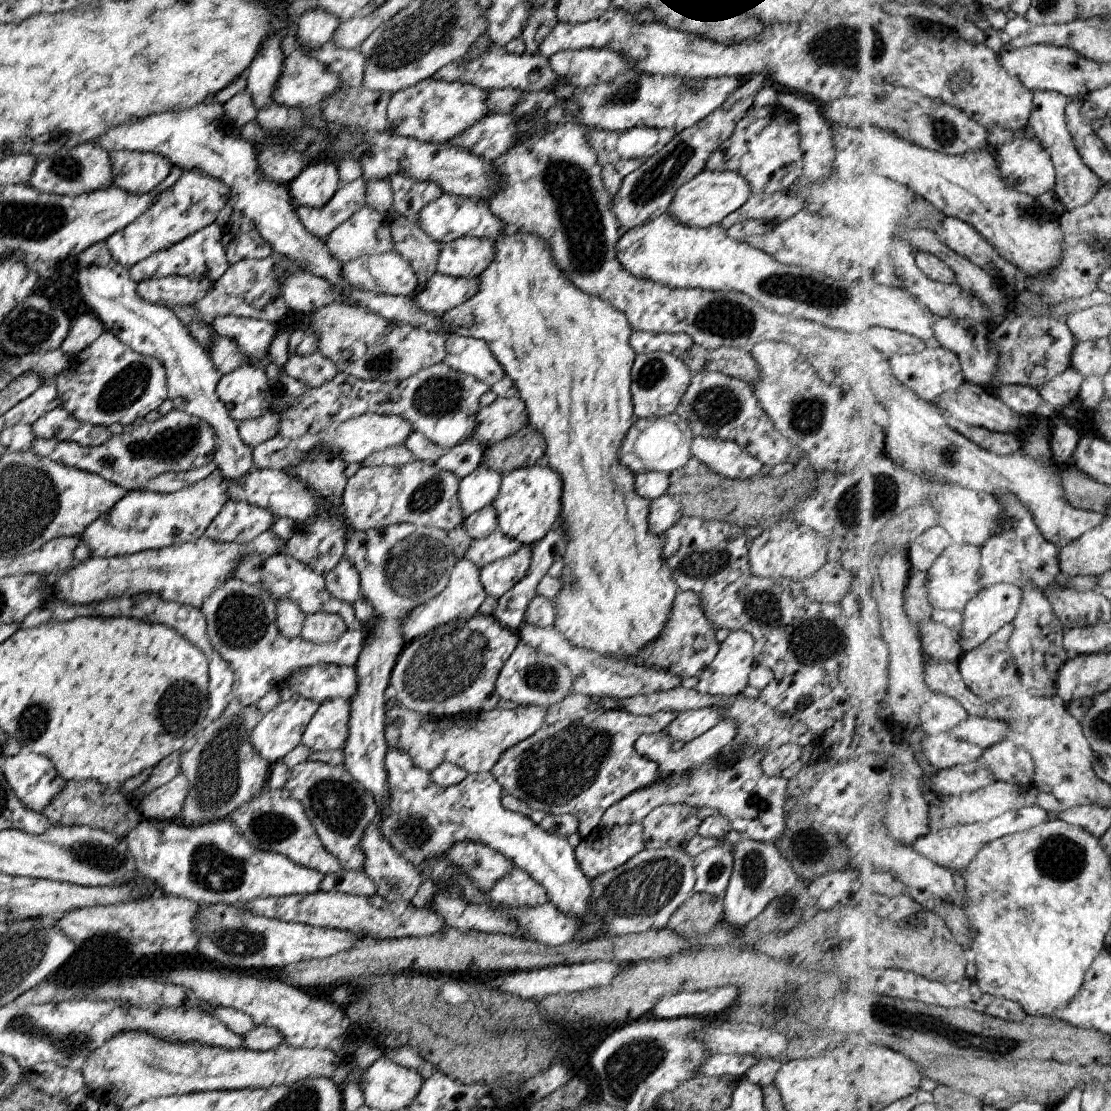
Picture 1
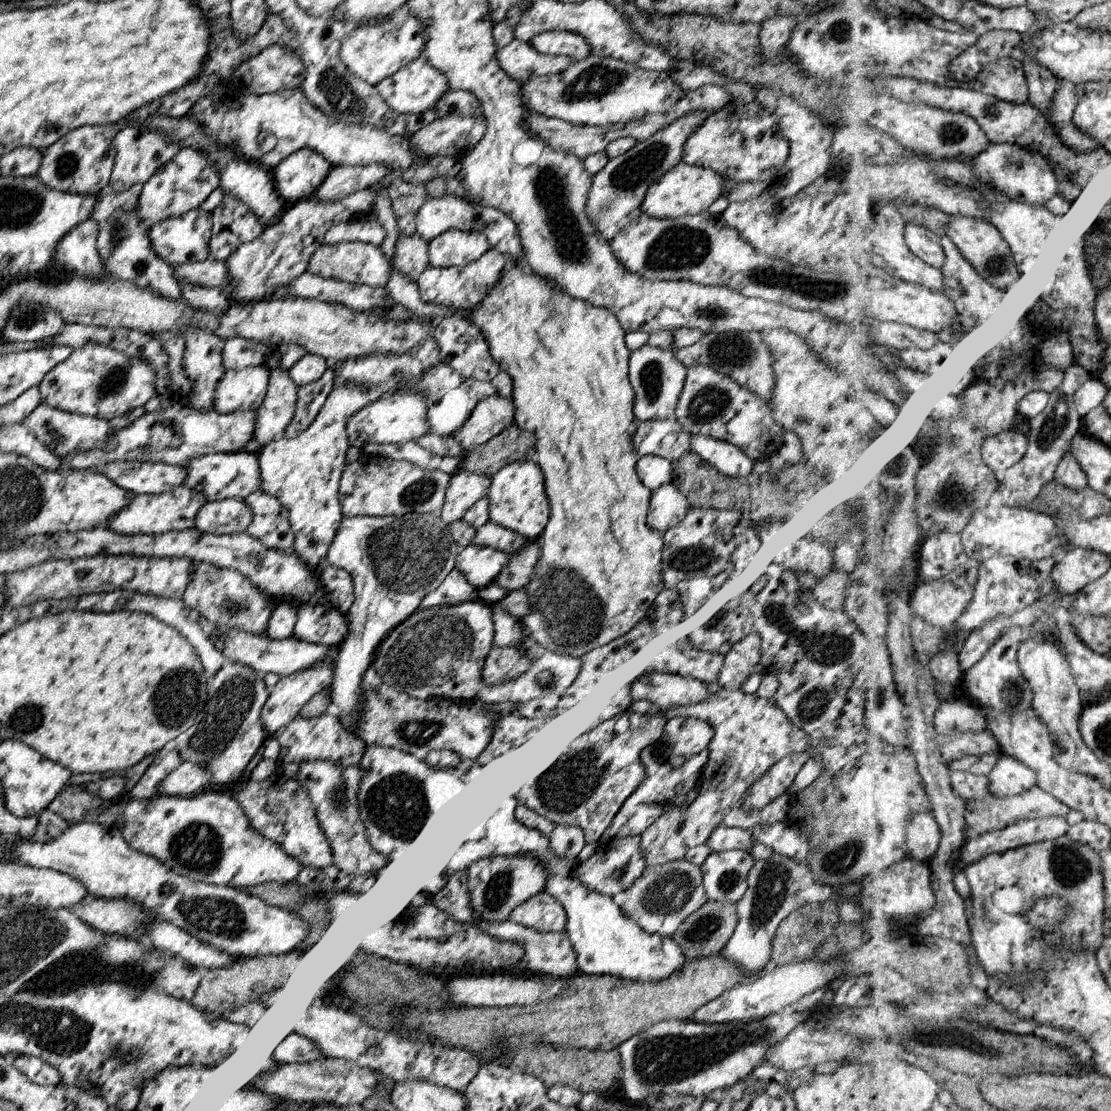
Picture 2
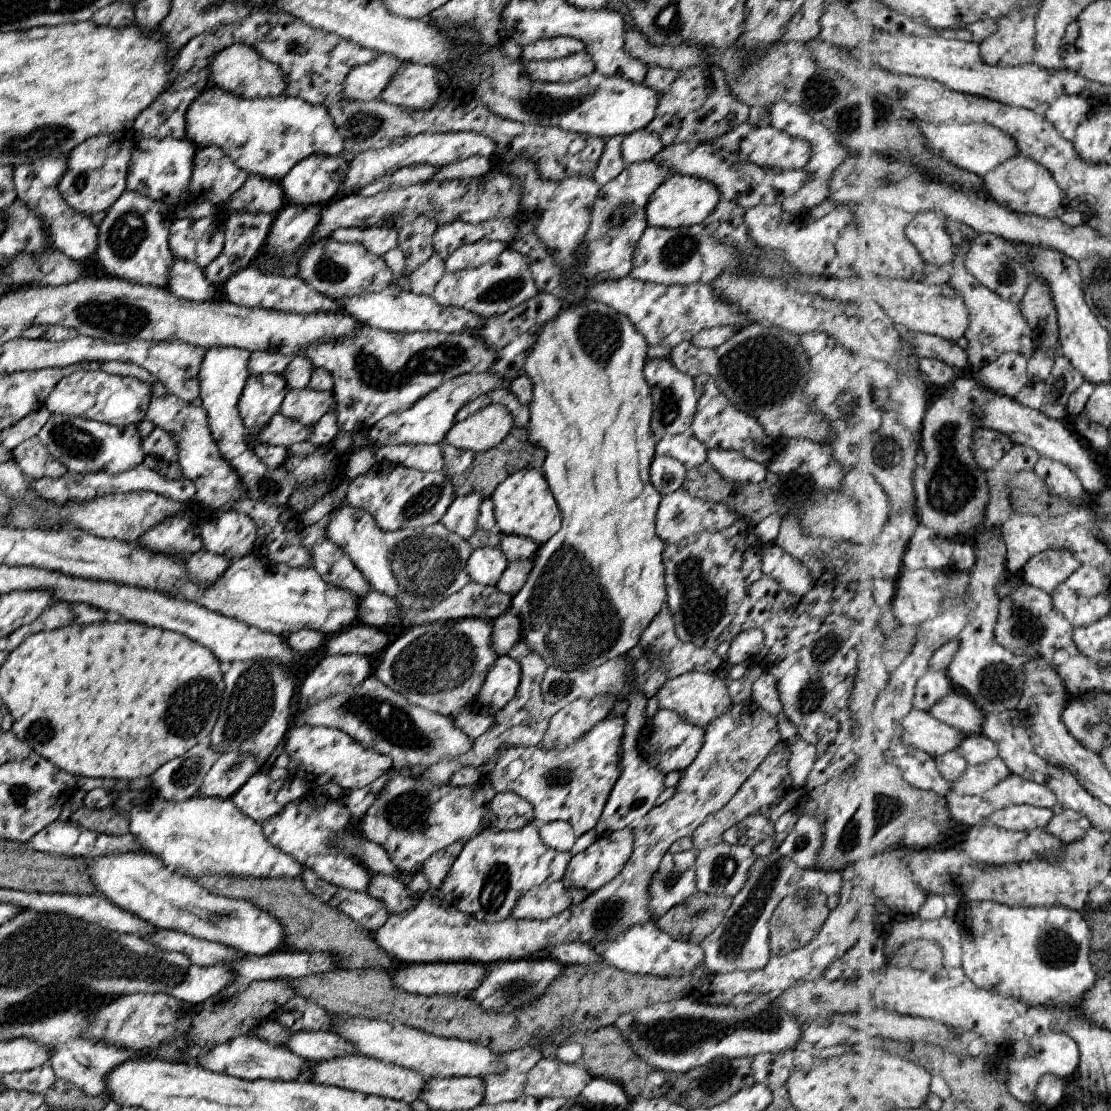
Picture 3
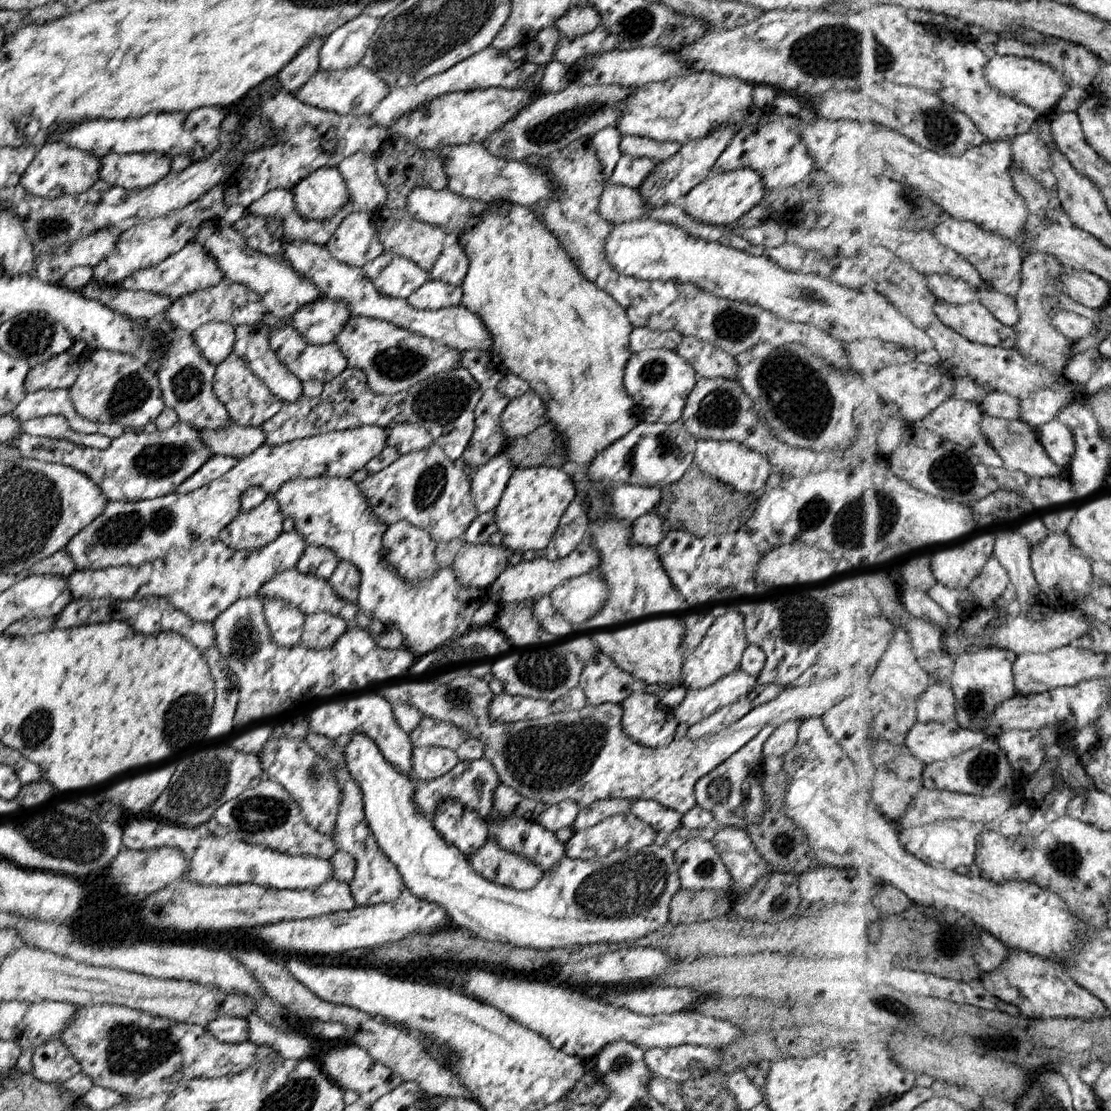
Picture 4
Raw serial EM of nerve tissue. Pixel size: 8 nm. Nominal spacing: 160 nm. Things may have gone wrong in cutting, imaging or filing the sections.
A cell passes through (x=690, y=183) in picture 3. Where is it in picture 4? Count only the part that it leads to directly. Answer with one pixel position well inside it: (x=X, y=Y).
(x=719, y=200)

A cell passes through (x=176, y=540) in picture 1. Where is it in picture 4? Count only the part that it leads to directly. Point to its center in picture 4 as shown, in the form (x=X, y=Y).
(x=126, y=533)

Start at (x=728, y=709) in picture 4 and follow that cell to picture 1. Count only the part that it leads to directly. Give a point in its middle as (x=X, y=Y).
(x=754, y=804)

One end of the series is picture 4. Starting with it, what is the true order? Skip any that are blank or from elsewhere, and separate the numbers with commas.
4, 1, 2, 3

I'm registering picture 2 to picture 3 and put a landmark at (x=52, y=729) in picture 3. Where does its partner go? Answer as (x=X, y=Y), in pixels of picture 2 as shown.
(x=43, y=720)

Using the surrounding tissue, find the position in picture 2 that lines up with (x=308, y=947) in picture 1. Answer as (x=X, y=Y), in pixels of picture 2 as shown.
(x=297, y=937)

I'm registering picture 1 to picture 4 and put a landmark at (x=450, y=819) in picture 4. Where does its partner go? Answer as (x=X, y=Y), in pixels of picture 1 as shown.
(x=454, y=831)

